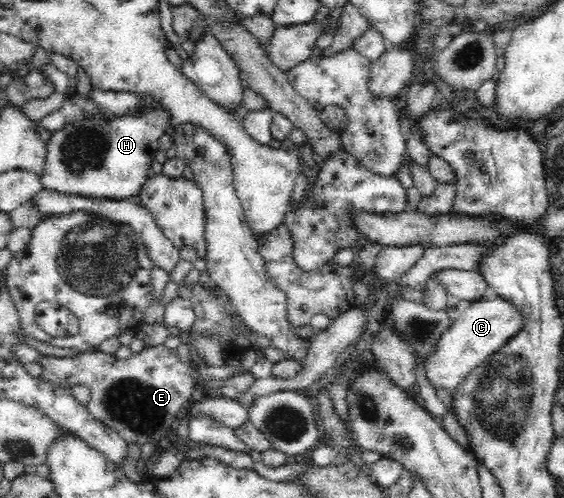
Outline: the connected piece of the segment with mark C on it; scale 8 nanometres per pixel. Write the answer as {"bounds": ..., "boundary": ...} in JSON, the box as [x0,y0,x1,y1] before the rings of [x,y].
{"bounds":[422,293,525,390],"boundary":[[[490,293],[482,300],[466,304],[456,313],[452,325],[441,335],[434,355],[425,358],[422,365],[433,387],[454,390],[458,383],[488,356],[495,354],[514,335],[523,330],[525,315],[519,307],[501,295]]]}

